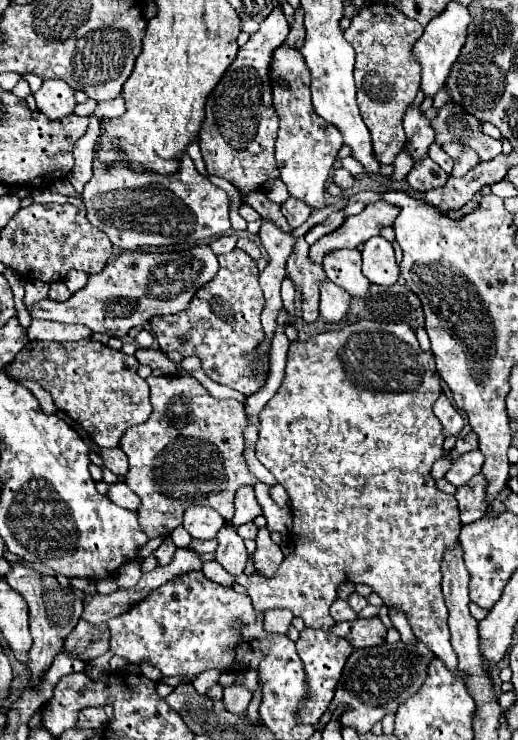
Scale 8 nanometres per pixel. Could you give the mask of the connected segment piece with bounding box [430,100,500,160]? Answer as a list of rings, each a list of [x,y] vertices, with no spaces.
[[[446,102],[436,118],[430,122],[436,132],[436,144],[458,142],[472,148],[480,160],[490,160],[500,154],[500,140],[494,140],[482,132],[482,122],[464,112],[458,102]]]

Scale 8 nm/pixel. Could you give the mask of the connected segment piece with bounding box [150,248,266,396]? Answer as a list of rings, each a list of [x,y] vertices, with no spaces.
[[[234,248],[230,254],[222,254],[220,256],[220,270],[214,276],[212,282],[204,284],[192,298],[192,302],[188,304],[188,310],[180,312],[180,314],[170,314],[170,316],[158,316],[150,320],[150,330],[156,336],[160,348],[164,352],[180,352],[182,356],[198,356],[202,360],[202,368],[204,372],[218,384],[230,386],[238,392],[242,392],[244,396],[254,394],[256,390],[260,390],[264,386],[266,374],[252,374],[250,372],[250,362],[254,356],[254,348],[258,346],[258,342],[262,340],[262,326],[260,326],[260,314],[264,308],[264,296],[258,284],[258,266],[256,262],[244,252]]]

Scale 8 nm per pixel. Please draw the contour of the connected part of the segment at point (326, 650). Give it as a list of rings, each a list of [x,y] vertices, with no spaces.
[[[304,628],[300,632],[300,638],[296,642],[296,652],[304,664],[304,672],[306,672],[306,686],[308,686],[308,698],[304,698],[304,702],[300,702],[300,710],[296,710],[296,718],[302,724],[316,724],[320,720],[320,716],[324,714],[324,710],[328,708],[334,690],[336,690],[336,682],[340,680],[342,668],[346,664],[348,654],[352,654],[352,646],[348,644],[348,640],[334,636],[330,632],[324,630],[314,630],[314,628]]]

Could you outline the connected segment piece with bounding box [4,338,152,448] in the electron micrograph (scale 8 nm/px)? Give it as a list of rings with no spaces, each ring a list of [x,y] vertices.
[[[86,338],[80,342],[28,342],[4,368],[4,372],[16,380],[38,382],[50,392],[58,410],[66,412],[72,420],[82,424],[90,440],[100,448],[116,448],[122,434],[136,424],[148,420],[150,390],[146,380],[138,374],[138,360]]]

